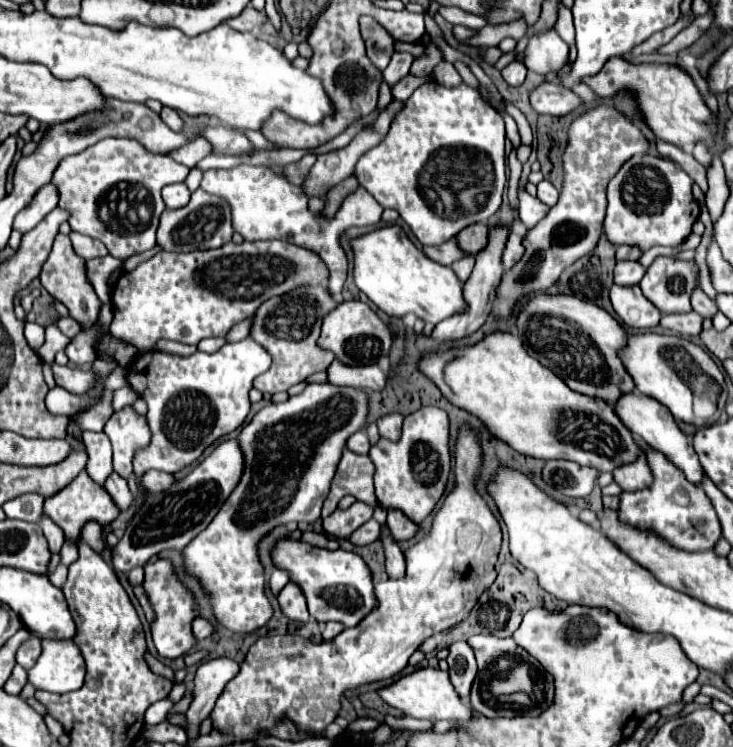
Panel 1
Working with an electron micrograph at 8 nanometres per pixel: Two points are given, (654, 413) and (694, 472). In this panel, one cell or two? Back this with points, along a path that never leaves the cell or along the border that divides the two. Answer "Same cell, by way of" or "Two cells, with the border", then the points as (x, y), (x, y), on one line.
Same cell, by way of (671, 443)

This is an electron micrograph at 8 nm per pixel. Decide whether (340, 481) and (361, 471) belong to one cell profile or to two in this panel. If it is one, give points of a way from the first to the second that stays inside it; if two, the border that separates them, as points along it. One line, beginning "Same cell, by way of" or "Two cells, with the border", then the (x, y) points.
Same cell, by way of (351, 474)

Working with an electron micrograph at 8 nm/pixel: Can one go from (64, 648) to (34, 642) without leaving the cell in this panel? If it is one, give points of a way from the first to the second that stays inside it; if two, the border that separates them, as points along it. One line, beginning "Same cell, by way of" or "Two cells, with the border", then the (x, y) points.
Two cells, with the border (28, 670), (33, 668), (33, 665), (35, 665), (37, 659), (41, 656), (42, 640)

